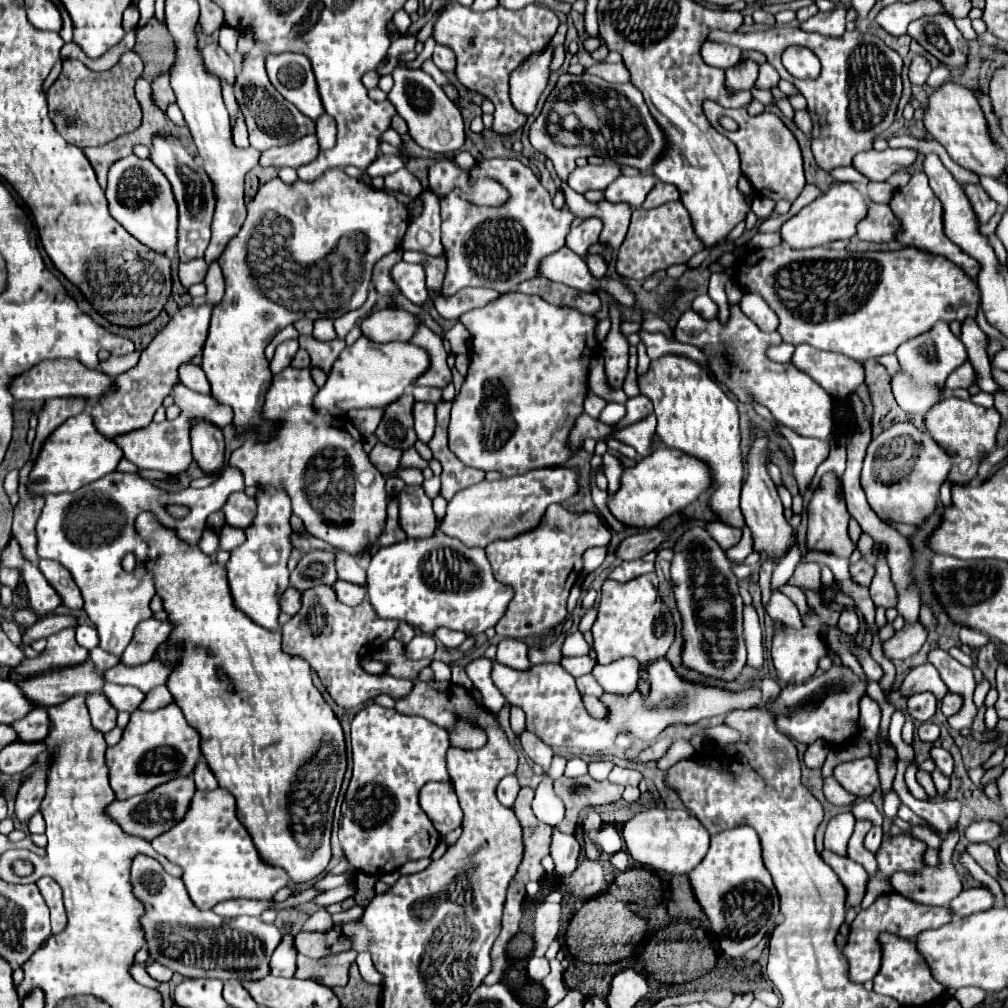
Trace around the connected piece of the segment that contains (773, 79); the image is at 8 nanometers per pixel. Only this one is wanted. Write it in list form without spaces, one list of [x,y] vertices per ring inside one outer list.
[[[763,63],[755,87],[759,87],[759,89],[771,89],[771,87],[775,87],[777,83],[779,83],[779,75],[777,75],[775,67],[773,67],[771,63]]]

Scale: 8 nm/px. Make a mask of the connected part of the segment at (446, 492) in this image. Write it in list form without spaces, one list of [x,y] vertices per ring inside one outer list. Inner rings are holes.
[[[437,403],[437,429],[433,439],[429,441],[429,447],[433,451],[433,457],[443,465],[443,473],[441,473],[441,497],[445,497],[447,501],[461,489],[475,485],[479,481],[485,479],[485,471],[481,469],[473,469],[463,465],[451,451],[447,445],[447,425],[449,425],[449,411],[451,411],[451,403]]]

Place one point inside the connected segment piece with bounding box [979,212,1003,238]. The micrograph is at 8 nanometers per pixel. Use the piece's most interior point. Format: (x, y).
(988, 230)

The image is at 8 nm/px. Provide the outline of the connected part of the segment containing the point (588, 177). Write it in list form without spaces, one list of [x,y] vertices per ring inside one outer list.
[[[613,163],[613,165],[585,165],[585,167],[577,167],[569,175],[567,183],[577,193],[585,193],[589,189],[603,191],[619,175],[621,175],[621,165],[617,165],[617,163]]]

